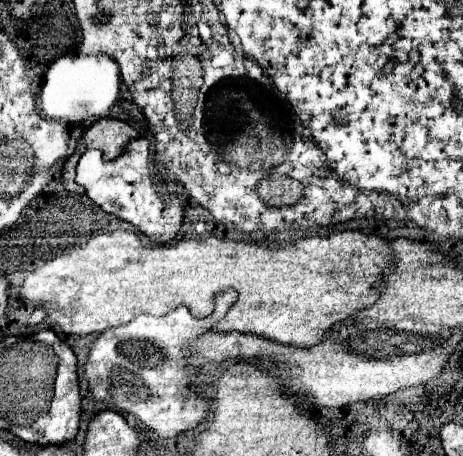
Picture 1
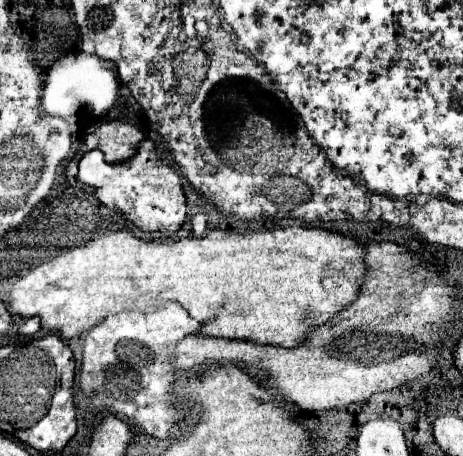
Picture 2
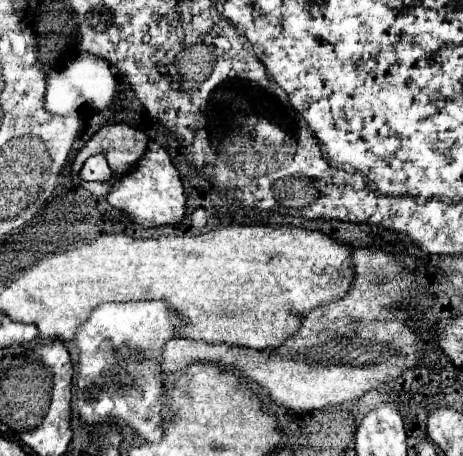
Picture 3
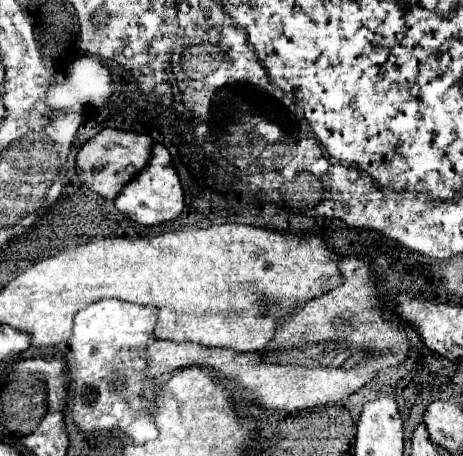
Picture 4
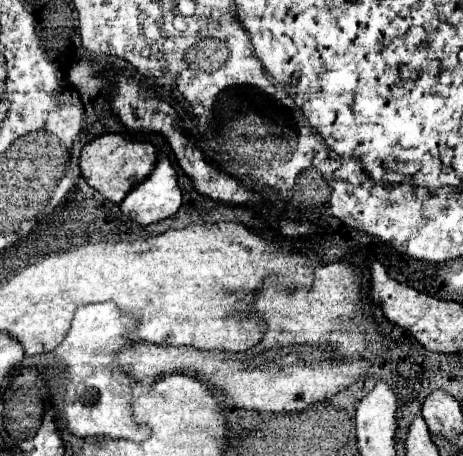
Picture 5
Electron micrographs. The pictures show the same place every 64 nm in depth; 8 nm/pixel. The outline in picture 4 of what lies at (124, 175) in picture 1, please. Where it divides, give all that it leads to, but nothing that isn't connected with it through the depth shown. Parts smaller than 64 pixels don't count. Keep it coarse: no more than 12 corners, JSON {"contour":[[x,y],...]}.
{"contour":[[162,144],[114,198],[142,226],[184,210],[180,178]]}

